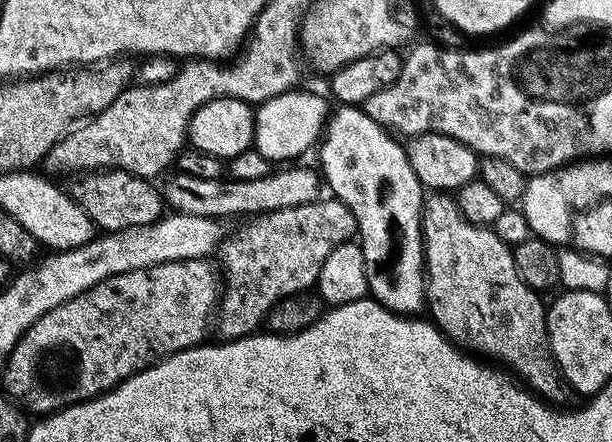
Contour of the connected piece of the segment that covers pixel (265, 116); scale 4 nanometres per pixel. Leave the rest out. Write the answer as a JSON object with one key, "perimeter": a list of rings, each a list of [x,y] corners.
{"perimeter":[[[295,88],[287,91],[286,94],[276,95],[255,109],[253,147],[269,162],[293,161],[290,159],[304,153],[311,145],[313,147],[323,135],[330,115],[329,101],[326,96],[324,98],[314,92],[302,89]]]}

